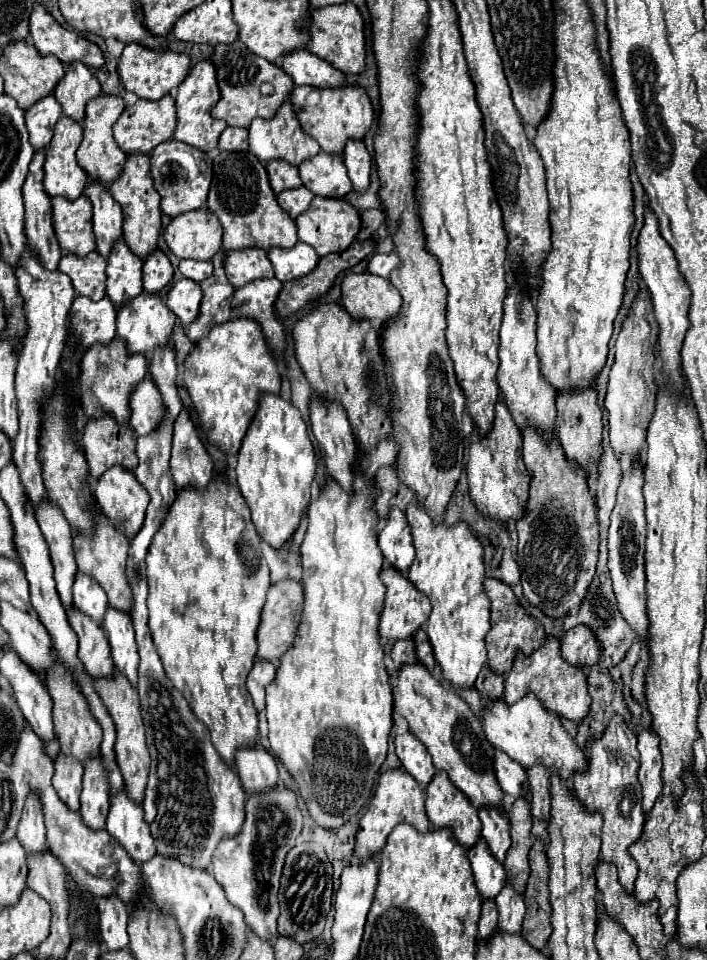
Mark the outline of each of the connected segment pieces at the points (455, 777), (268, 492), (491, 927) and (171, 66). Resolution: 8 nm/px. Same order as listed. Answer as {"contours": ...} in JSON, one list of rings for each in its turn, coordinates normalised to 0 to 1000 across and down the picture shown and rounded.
{"contours":[[[[594,690],[566,694],[552,710],[560,727],[560,744],[571,746],[580,756],[580,763],[557,769],[569,800],[600,819],[611,813],[617,802],[628,802],[642,819],[651,821],[673,842],[685,838],[710,842],[710,823],[696,804],[699,783],[693,773],[687,773],[679,748],[673,748],[665,735],[639,717],[631,719]]],[[[371,410],[365,419],[365,427],[354,440],[354,446],[342,458],[339,471],[337,471],[337,483],[334,483],[334,496],[339,504],[339,513],[356,533],[356,544],[371,558],[385,571],[396,571],[421,550],[427,531],[438,523],[438,504],[444,500],[444,490],[447,490],[447,475],[444,475],[444,465],[433,446],[433,440],[427,438],[424,427],[402,417],[399,413],[382,413]]],[[[687,938],[682,940],[682,954],[679,954],[679,969],[676,969],[676,977],[690,977],[702,971],[704,967],[704,946],[699,938]]],[[[178,46],[167,63],[167,79],[173,83],[175,94],[190,96],[195,102],[207,102],[207,104],[226,104],[235,98],[240,98],[246,92],[252,92],[255,85],[263,81],[266,71],[269,71],[269,60],[263,56],[246,56],[240,52],[218,54],[198,46]]]]}

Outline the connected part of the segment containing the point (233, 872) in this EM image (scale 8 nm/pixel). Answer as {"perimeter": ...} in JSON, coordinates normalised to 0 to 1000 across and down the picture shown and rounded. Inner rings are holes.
{"perimeter":[[[396,819],[388,827],[371,827],[371,831],[348,833],[348,856],[342,869],[331,873],[317,873],[308,888],[303,888],[300,910],[308,921],[317,925],[320,935],[337,944],[345,954],[351,967],[373,981],[385,981],[393,977],[393,925],[396,910],[402,902],[402,894],[407,885],[416,881],[419,871],[427,865],[427,848],[419,838],[416,825]]]}

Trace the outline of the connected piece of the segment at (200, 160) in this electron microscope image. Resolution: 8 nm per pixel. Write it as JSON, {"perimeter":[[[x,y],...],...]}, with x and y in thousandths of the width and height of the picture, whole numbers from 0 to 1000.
{"perimeter":[[[238,146],[215,156],[212,171],[218,196],[229,206],[226,217],[232,223],[252,225],[269,219],[280,219],[291,213],[294,196],[300,190],[300,165],[291,158],[252,146]]]}

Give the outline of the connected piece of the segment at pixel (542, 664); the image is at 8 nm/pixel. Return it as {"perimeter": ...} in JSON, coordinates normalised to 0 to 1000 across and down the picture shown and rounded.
{"perimeter":[[[775,663],[767,669],[767,673],[758,679],[752,679],[750,683],[733,681],[724,698],[719,700],[719,706],[716,706],[713,715],[716,715],[713,729],[719,733],[727,733],[741,723],[755,721],[764,727],[764,731],[769,733],[772,740],[781,740],[789,746],[798,746],[803,750],[823,750],[832,744],[835,731],[837,731],[837,727],[832,723],[832,710],[829,710],[826,694],[801,690],[798,683],[795,683],[792,665],[784,665],[784,663]]]}

